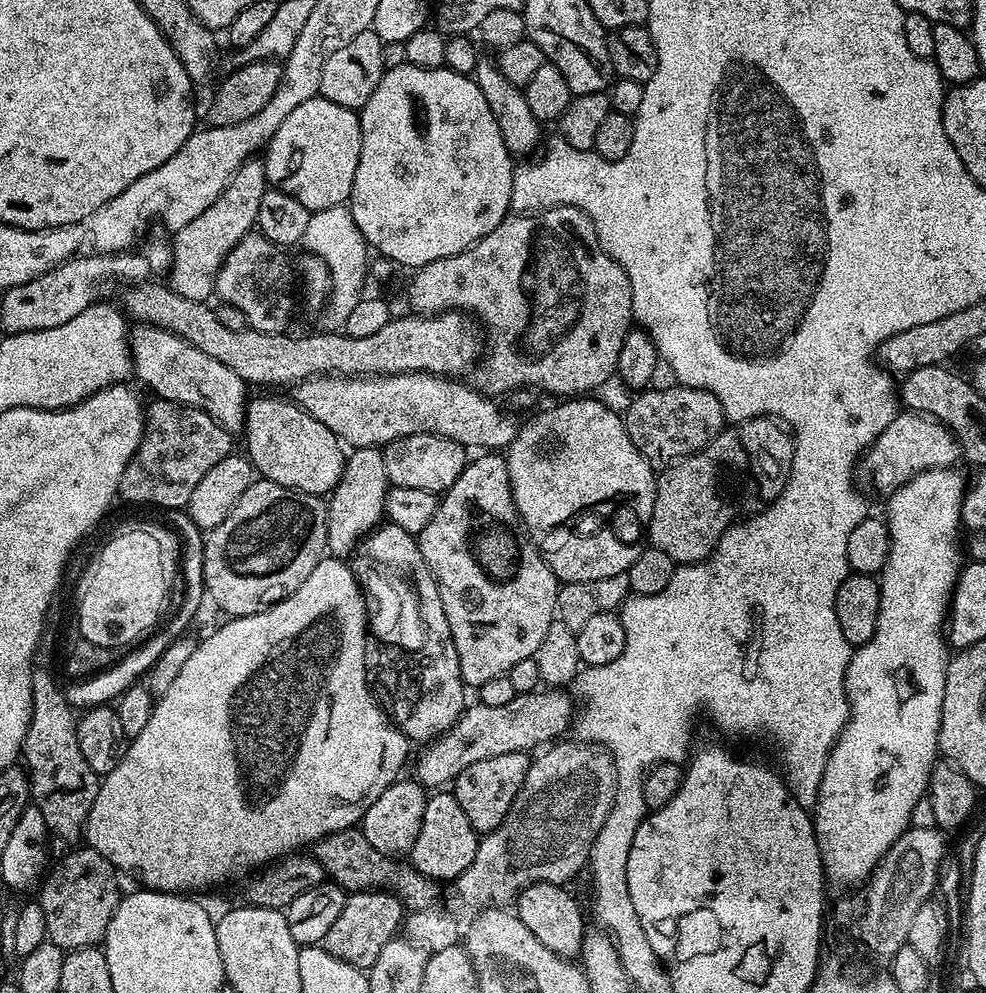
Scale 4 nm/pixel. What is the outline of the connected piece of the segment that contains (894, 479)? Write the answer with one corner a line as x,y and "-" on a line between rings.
901,410
896,413
894,422
878,434
878,438
865,451
859,465
858,476
861,481
872,484
876,492
891,494
903,484
915,478
916,473
924,471
940,452
940,443
949,439
950,433
939,420
922,416
919,412

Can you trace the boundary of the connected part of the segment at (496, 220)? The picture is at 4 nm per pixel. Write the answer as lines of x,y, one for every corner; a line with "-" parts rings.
403,64
397,68
389,68
378,82
374,94
359,109
360,117
360,161
358,170
354,170
354,186
350,197
350,207
358,229
369,249
376,248
381,257
391,260
397,266
405,264
409,270
415,270
434,262
438,258
450,258
471,244
477,244
490,230
494,230
509,215
512,207
512,173
514,157
509,152
506,142
502,142
502,130
498,130
498,122
494,118
494,110
486,102
482,90
476,85
472,76
463,76
449,68
423,68
413,64

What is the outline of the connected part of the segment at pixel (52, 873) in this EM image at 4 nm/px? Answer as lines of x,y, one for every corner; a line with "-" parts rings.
81,846
77,852
68,852
60,861
51,865
43,883
38,889
38,902
42,906
42,915
46,917
46,934
48,940
59,948
71,950
74,948
94,948
103,941
106,930
110,926
110,918
114,918
114,910
122,899
120,884
116,881
117,869
111,862
102,858
92,848

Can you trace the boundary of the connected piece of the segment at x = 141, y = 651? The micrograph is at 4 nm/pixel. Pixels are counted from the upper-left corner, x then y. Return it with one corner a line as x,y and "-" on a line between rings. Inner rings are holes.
176,510
171,513
172,524
180,531
180,536
184,539
184,556
188,560
196,560
196,564
188,564
184,568
184,601
180,604
176,616
168,620
168,625
157,627
143,642
137,643
121,660
117,660
113,666
104,671
97,672
87,679
79,682
72,682
67,685
66,695
68,703
76,710
87,710
97,704
108,704
115,701
121,692
125,692
131,684
137,683
143,677
144,671
152,665
179,636
185,635
189,631
188,623
196,616
196,611
200,608
200,603
205,603
206,589
204,586
204,565
200,563
204,558
204,538
205,533
188,516
187,511

